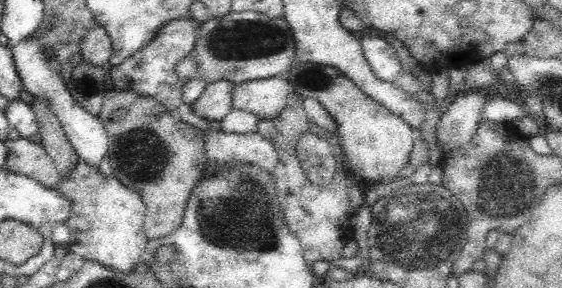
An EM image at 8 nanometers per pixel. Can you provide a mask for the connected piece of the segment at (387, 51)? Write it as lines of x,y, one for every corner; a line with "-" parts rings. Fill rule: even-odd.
368,30
360,41
365,59
377,78
385,81
395,80
397,74
406,69
398,60
391,44
385,41
385,36

